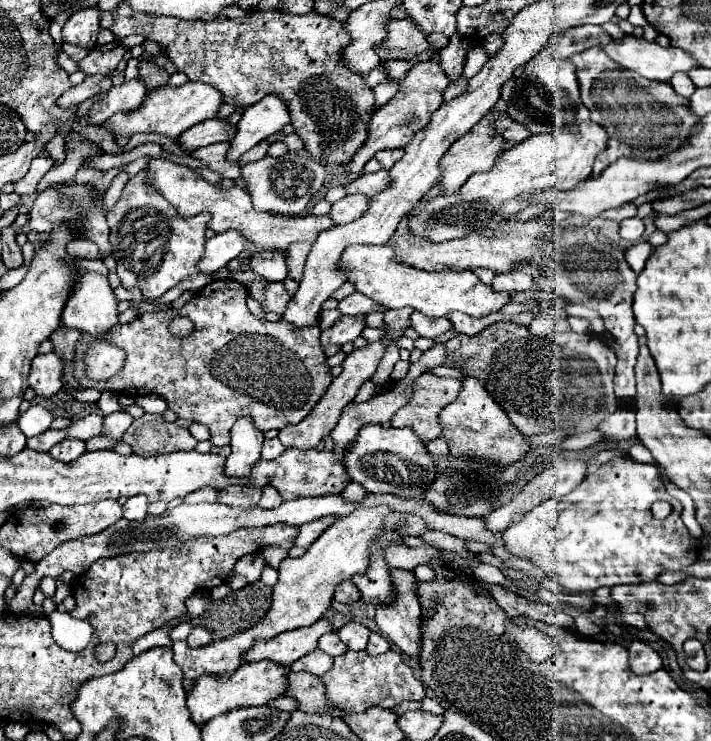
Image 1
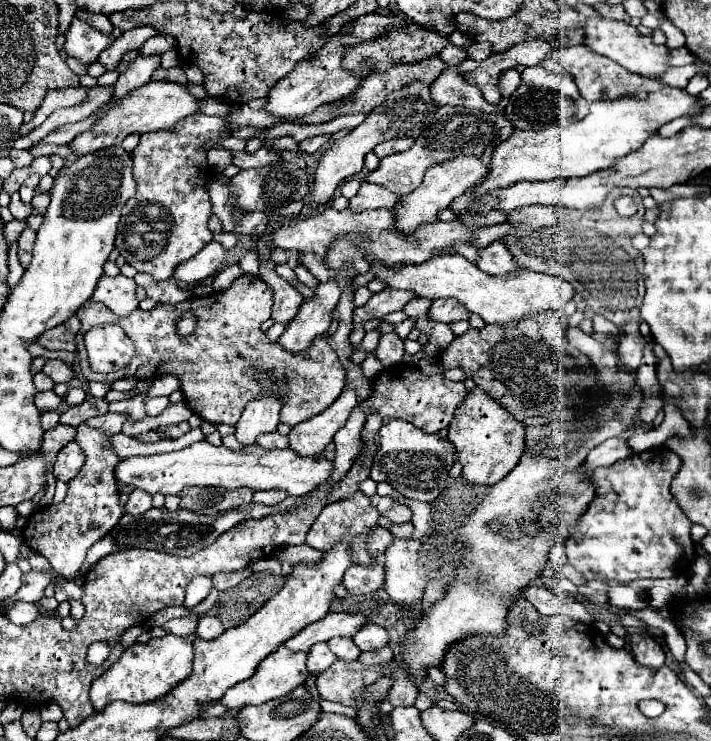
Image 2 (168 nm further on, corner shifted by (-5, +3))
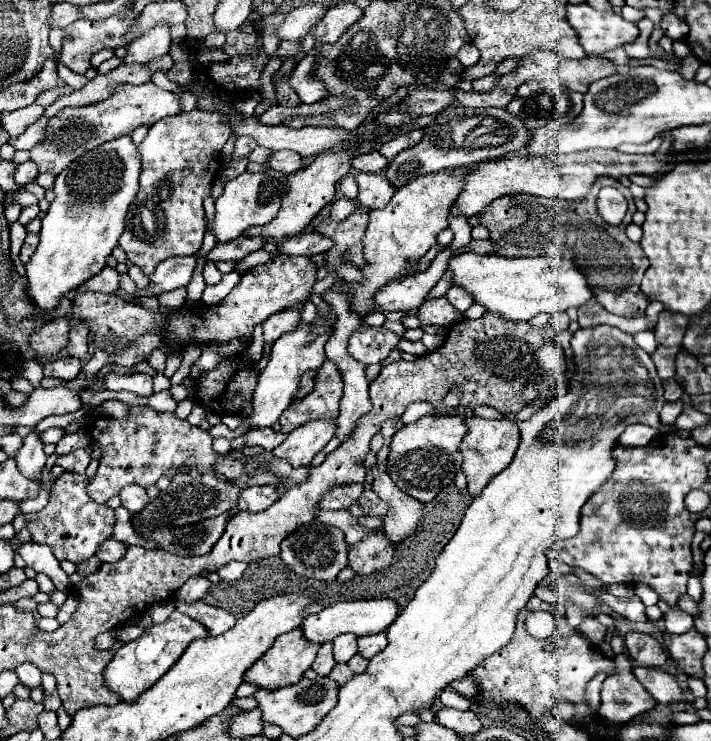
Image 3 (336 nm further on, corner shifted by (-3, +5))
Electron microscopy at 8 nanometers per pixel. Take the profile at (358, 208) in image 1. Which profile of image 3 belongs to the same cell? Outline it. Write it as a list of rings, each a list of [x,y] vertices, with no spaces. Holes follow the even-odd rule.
[[[357,174],[357,184],[359,184],[359,194],[357,194],[357,204],[369,208],[369,210],[379,210],[387,206],[391,200],[395,188],[385,180],[381,174]]]

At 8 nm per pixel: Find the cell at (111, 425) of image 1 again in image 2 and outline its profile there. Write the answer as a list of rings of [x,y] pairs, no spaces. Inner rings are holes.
[[[81,424],[75,436],[77,444],[83,448],[87,462],[83,464],[81,472],[67,482],[69,490],[63,502],[39,508],[35,514],[29,516],[29,522],[23,530],[25,544],[45,556],[55,572],[67,580],[75,580],[79,576],[79,568],[85,562],[89,546],[99,542],[105,534],[109,534],[119,518],[123,516],[123,508],[119,506],[119,492],[115,486],[115,464],[119,458],[109,448],[109,436],[97,428],[89,428]]]

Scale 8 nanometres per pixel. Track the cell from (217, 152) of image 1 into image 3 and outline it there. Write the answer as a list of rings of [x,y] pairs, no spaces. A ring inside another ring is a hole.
[[[277,150],[277,152],[273,152],[271,158],[265,164],[275,168],[275,170],[279,170],[279,172],[285,172],[285,174],[293,174],[293,172],[303,168],[301,156],[291,152],[291,150]]]

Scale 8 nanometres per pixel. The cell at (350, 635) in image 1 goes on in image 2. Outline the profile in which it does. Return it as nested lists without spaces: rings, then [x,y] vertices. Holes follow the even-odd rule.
[[[369,622],[353,636],[353,642],[359,646],[359,650],[379,650],[389,642],[389,634],[383,626]]]

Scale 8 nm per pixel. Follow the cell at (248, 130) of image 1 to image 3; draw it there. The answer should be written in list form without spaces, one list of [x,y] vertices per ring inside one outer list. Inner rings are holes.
[[[315,52],[305,54],[305,58],[301,58],[295,64],[295,68],[289,76],[289,84],[303,104],[319,102],[329,94],[325,84],[315,76],[315,60],[317,60]]]

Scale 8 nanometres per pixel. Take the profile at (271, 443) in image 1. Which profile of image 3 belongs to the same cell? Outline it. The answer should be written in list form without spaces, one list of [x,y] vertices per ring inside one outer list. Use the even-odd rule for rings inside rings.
[[[259,428],[259,430],[249,430],[247,432],[247,446],[261,446],[265,450],[275,450],[277,444],[285,440],[283,432],[275,432],[273,428]]]

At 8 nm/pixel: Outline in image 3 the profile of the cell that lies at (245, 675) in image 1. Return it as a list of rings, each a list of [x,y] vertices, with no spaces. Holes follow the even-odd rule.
[[[295,628],[295,630],[287,632],[285,636],[279,636],[275,640],[273,648],[269,648],[259,658],[259,662],[255,662],[255,666],[249,668],[249,672],[245,674],[245,682],[255,684],[257,688],[263,688],[263,690],[277,690],[277,688],[285,688],[285,686],[293,686],[303,678],[303,672],[313,664],[317,650],[319,650],[319,646],[309,644],[303,638],[301,628]]]

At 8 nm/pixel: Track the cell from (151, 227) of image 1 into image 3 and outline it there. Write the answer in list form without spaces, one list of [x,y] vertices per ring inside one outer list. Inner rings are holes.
[[[191,110],[159,120],[137,146],[141,154],[139,192],[127,212],[127,228],[119,238],[131,264],[151,274],[155,266],[171,256],[193,256],[201,248],[207,230],[203,200],[211,194],[213,178],[219,174],[221,148],[231,136],[219,112]]]

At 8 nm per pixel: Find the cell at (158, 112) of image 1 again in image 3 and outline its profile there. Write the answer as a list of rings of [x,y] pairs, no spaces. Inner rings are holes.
[[[153,82],[139,86],[121,84],[103,102],[81,108],[63,108],[59,114],[49,118],[45,140],[31,148],[31,160],[39,166],[39,172],[53,172],[57,176],[63,168],[69,166],[69,162],[83,156],[83,150],[93,150],[103,142],[131,134],[139,126],[153,126],[157,120],[179,112],[179,96],[155,86]]]

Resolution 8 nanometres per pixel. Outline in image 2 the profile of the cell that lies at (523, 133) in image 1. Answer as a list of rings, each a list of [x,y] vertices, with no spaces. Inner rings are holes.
[[[449,66],[437,82],[431,84],[431,98],[437,106],[463,106],[471,110],[481,110],[489,114],[499,114],[501,110],[493,104],[489,104],[483,94],[477,90],[477,86],[471,86],[463,80],[461,72],[457,72],[455,66]]]

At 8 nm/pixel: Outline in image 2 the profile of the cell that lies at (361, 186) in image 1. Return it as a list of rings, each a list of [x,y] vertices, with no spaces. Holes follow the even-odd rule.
[[[443,106],[435,112],[433,124],[429,128],[425,128],[425,132],[419,134],[419,138],[415,140],[415,144],[409,150],[383,158],[381,166],[375,172],[369,172],[365,180],[373,182],[373,184],[381,184],[397,196],[405,196],[421,184],[423,174],[429,166],[443,164],[451,158],[467,156],[467,154],[481,156],[485,152],[485,148],[497,148],[501,142],[505,142],[511,136],[511,132],[513,132],[511,122],[501,114],[497,116],[497,114],[485,114],[479,110]]]

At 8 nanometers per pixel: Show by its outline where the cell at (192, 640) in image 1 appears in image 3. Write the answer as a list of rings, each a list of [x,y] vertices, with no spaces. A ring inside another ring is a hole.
[[[201,600],[193,602],[193,604],[177,604],[177,608],[181,612],[185,612],[187,616],[191,616],[193,620],[201,622],[207,628],[209,636],[219,636],[235,624],[235,618],[229,612],[209,606],[209,604],[203,604]]]

